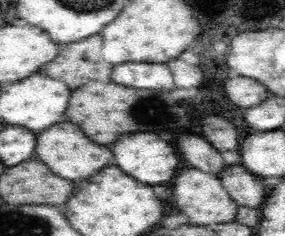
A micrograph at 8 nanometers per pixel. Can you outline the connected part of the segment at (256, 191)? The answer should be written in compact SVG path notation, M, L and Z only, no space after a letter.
M240 162L229 165L229 168L225 168L216 176L221 179L221 184L238 205L259 210L263 204L263 198L268 196L269 190L257 175L250 173L241 164Z

